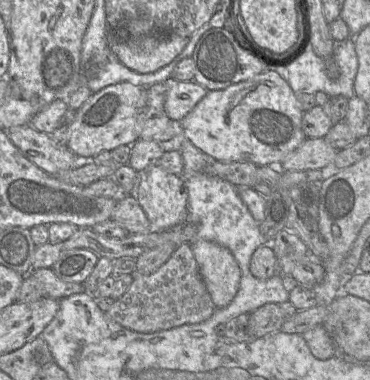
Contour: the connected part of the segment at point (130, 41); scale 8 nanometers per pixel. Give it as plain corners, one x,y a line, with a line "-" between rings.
111,31
108,35
108,46
118,60
128,69
139,74
146,74
155,72
172,62
185,48
188,40
189,38
180,36
120,38
113,35

